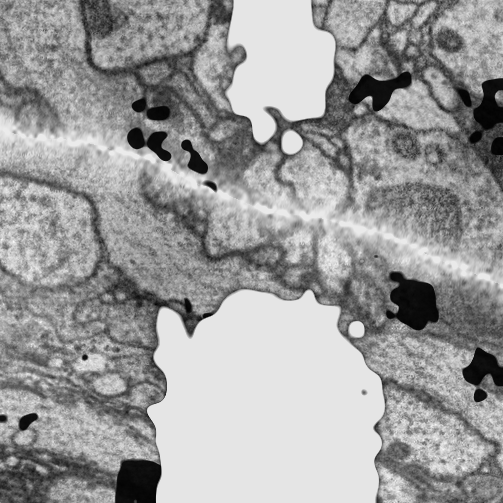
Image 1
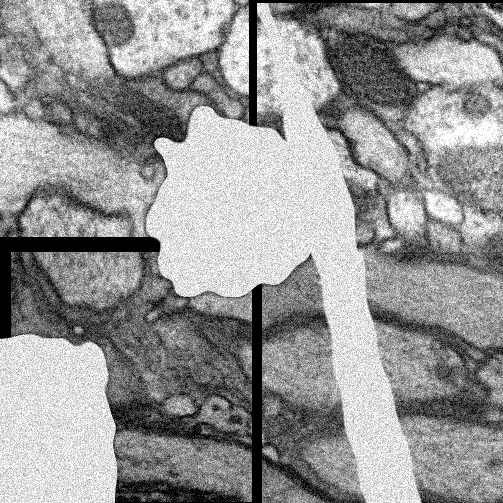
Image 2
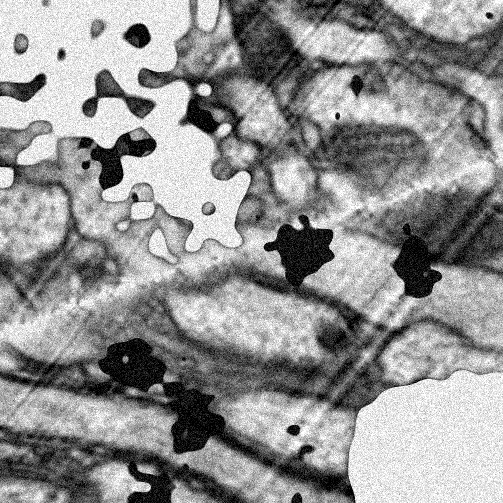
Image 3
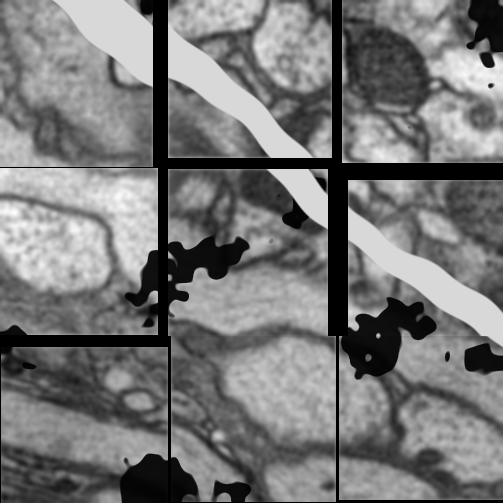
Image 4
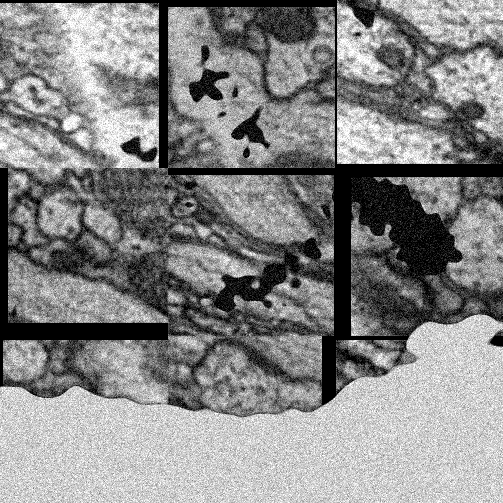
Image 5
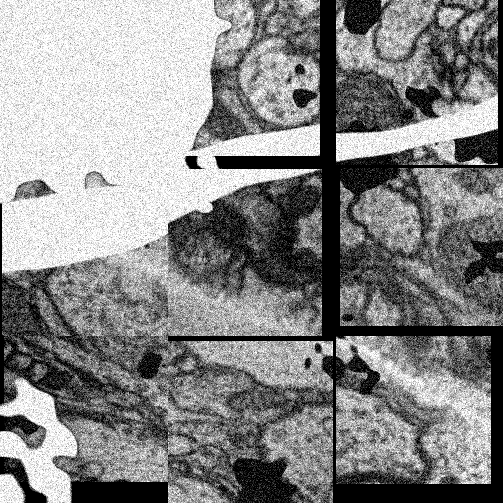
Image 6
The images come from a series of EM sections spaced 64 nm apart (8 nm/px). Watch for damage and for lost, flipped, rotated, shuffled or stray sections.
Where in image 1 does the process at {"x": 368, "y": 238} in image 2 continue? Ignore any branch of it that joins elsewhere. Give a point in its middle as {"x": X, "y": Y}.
{"x": 270, "y": 256}

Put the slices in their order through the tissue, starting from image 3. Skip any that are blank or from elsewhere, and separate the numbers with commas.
3, 5, 2, 4, 1, 6

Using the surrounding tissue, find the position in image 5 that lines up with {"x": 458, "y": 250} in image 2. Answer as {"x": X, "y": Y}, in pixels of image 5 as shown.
{"x": 109, "y": 269}

